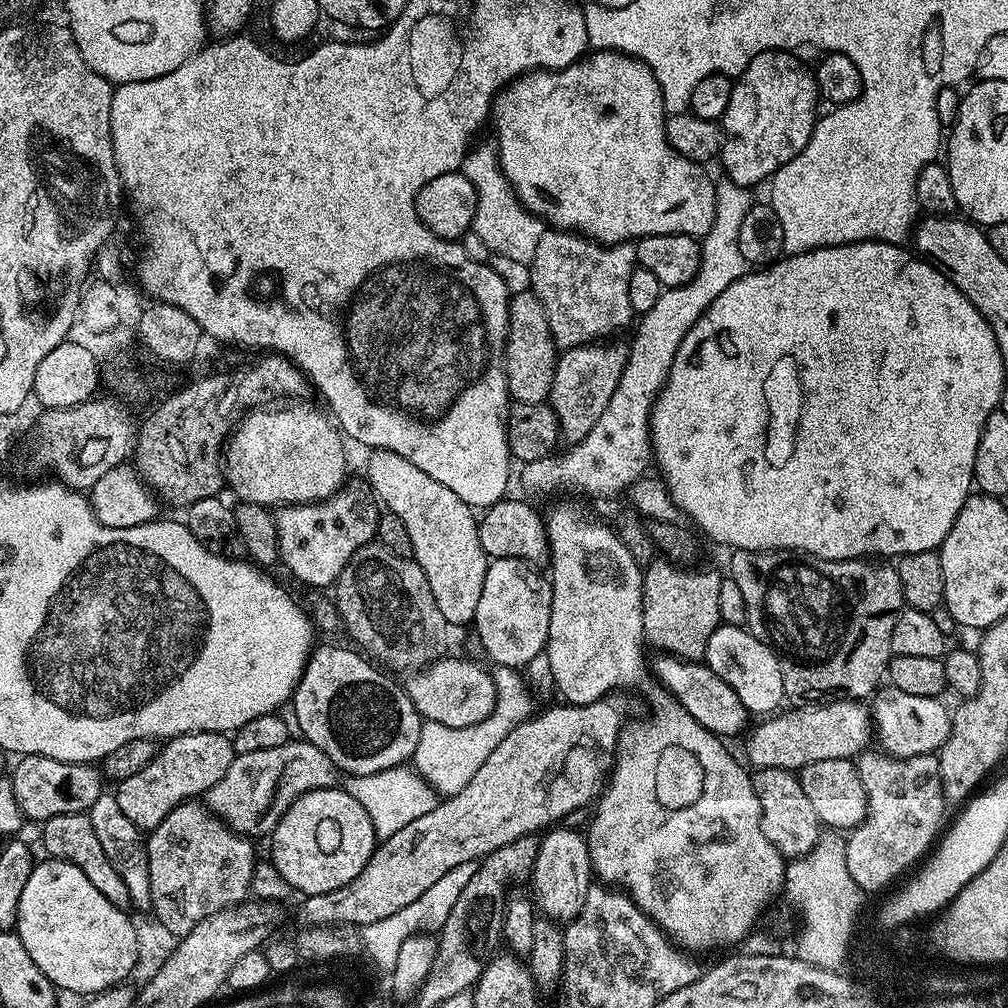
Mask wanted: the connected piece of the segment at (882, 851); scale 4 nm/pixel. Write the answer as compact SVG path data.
M865 750L854 760L856 773L860 776L868 799L868 812L864 816L864 821L851 829L846 836L846 860L850 878L854 878L854 882L865 894L880 892L888 887L891 889L893 887L891 884L907 868L915 869L929 855L930 849L941 835L940 823L944 820L944 807L946 807L940 777L940 761L935 755L900 758L872 751Z

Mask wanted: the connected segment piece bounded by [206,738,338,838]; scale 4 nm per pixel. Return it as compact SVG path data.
M303 738L289 739L288 743L282 746L274 746L274 750L254 750L254 754L237 755L230 762L230 770L226 770L222 779L214 782L212 789L206 793L206 803L213 815L240 835L249 838L267 837L278 826L282 814L290 810L290 806L299 796L309 790L333 787L337 783L336 776L338 777L336 765L330 762L330 758L326 758L326 754L322 754L322 750L318 750L318 746Z

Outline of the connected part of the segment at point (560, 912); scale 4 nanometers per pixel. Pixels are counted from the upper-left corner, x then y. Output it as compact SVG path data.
M556 826L551 830L543 833L540 840L540 849L538 850L538 858L532 867L532 874L530 877L530 885L532 884L532 892L536 895L534 897L534 904L539 911L543 913L547 919L553 922L567 922L575 920L580 915L582 906L586 902L586 894L589 888L594 883L594 873L592 870L592 863L590 862L590 854L588 853L588 842L583 835L580 836L576 832L571 832L565 826Z

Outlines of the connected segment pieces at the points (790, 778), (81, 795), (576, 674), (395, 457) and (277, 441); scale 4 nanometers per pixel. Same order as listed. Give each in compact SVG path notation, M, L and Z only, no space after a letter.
M758 768L751 778L760 807L762 834L785 858L805 856L820 841L822 825L818 814L814 814L814 805L802 791L799 775L786 768Z
M20 756L17 761L16 769L10 773L10 779L14 786L14 798L18 798L18 806L29 821L43 822L62 814L87 813L94 806L94 802L98 802L98 798L105 795L106 781L95 763L71 764L45 756Z
M572 500L556 504L543 517L544 532L548 535L548 559L552 564L550 581L552 585L552 605L546 657L548 672L556 683L558 691L568 702L589 704L603 700L611 688L632 688L640 684L646 676L646 660L640 653L640 644L645 643L644 615L642 614L642 594L644 574L641 561L636 560L622 546L615 531L596 520L591 520Z
M375 449L369 456L367 483L381 505L405 523L412 558L426 574L438 610L451 627L469 625L474 619L490 563L478 538L478 520L473 509L401 455Z
M288 402L285 408L261 406L239 417L222 452L222 475L227 487L232 487L237 501L260 504L272 510L289 504L317 504L319 500L330 498L339 488L344 487L348 460L344 457L345 441L337 425L323 411L320 413L318 409L300 403L304 402Z

